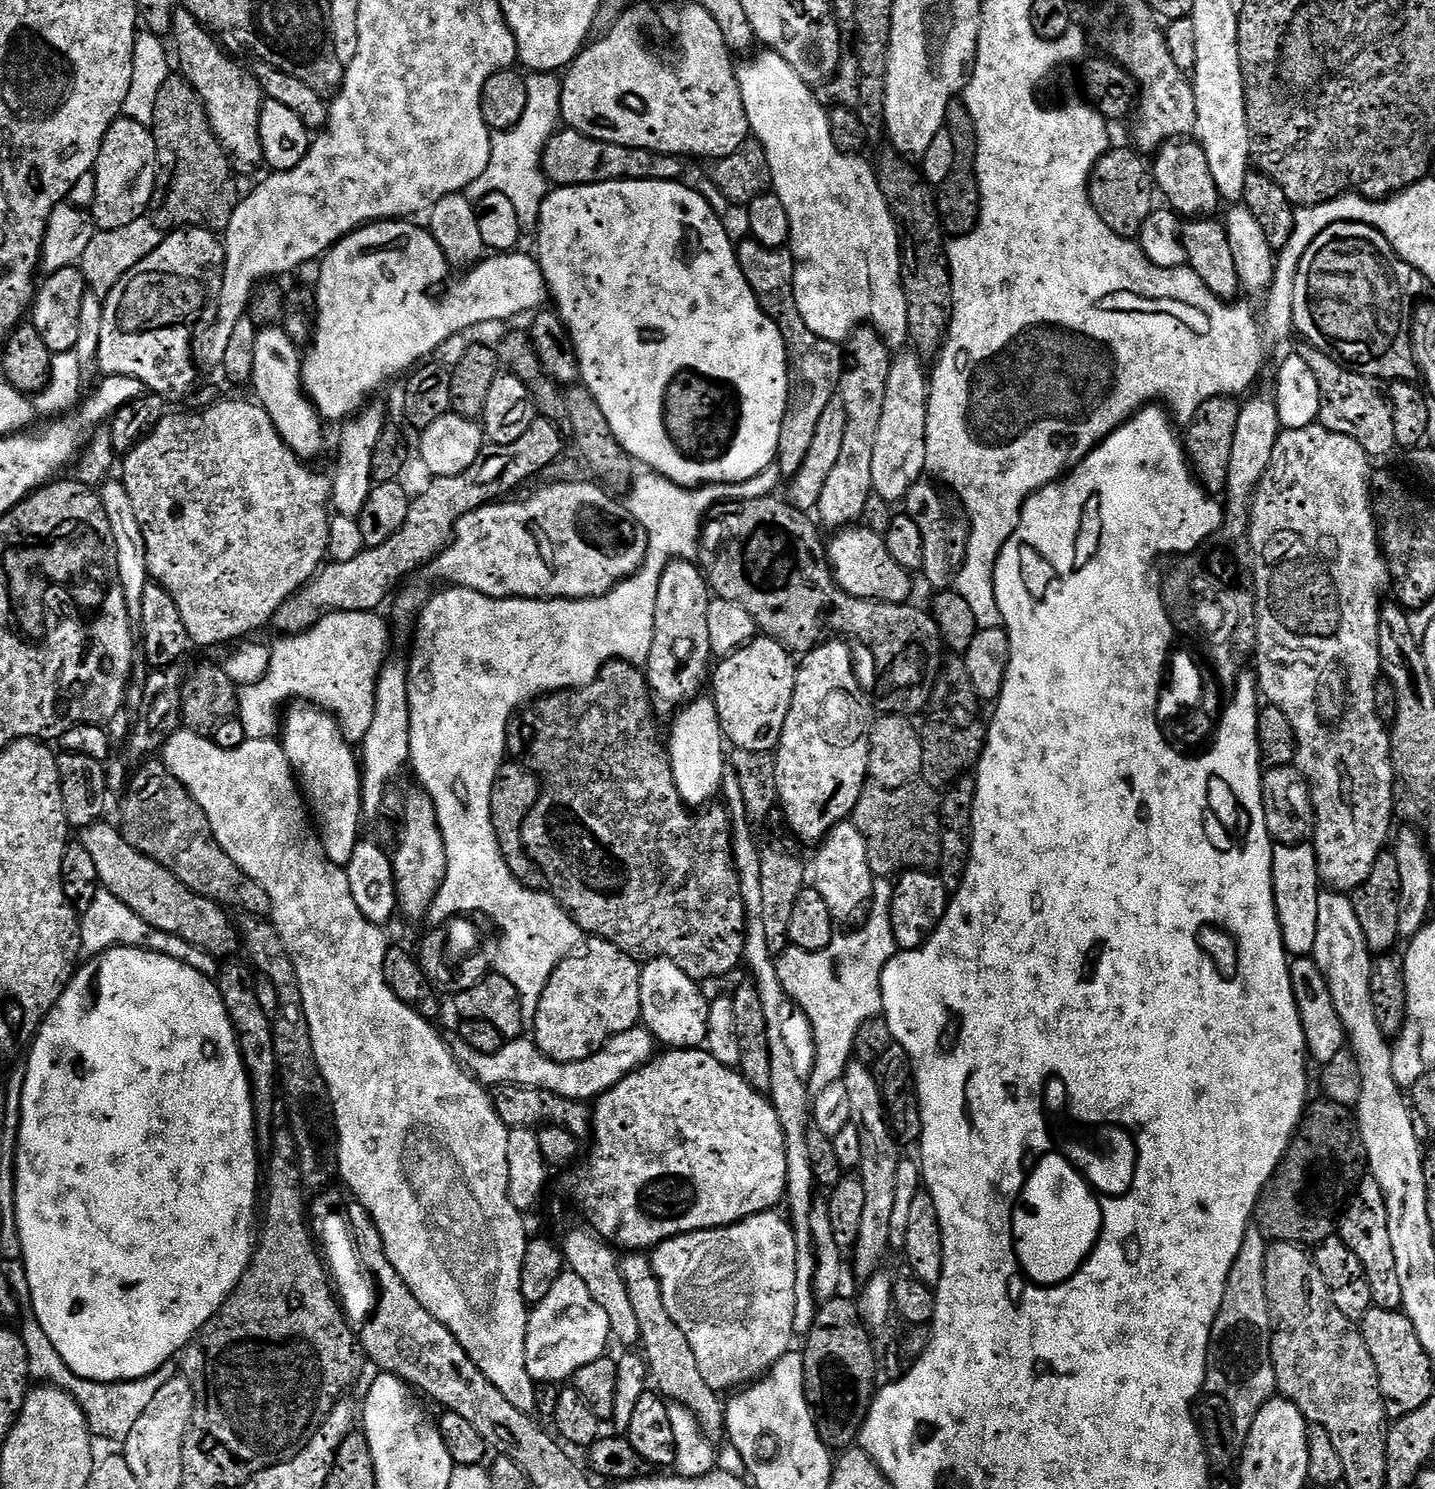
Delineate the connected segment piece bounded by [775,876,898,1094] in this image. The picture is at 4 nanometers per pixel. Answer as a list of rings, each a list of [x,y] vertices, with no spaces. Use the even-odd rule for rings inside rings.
[[[875,877],[864,925],[857,932],[833,935],[832,948],[826,946],[821,952],[807,952],[789,946],[775,961],[787,999],[793,1000],[802,1010],[808,1008],[806,1016],[812,1023],[816,1039],[816,1065],[808,1080],[812,1094],[825,1090],[826,1086],[843,1077],[844,1069],[854,1056],[852,1047],[858,1026],[884,1011],[882,970],[898,951],[890,918],[893,887],[889,877]]]

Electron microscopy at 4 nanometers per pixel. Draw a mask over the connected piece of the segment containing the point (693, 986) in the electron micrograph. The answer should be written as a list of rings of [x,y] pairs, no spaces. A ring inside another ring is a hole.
[[[649,959],[640,970],[640,1018],[643,1027],[669,1049],[700,1048],[707,1041],[710,1018],[710,1000],[704,997],[700,988],[703,987],[672,960]]]

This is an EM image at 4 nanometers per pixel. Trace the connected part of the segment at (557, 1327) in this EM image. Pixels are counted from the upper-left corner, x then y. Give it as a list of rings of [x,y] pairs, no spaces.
[[[565,1271],[554,1282],[554,1287],[550,1289],[550,1294],[542,1298],[540,1304],[535,1305],[528,1313],[528,1329],[526,1330],[526,1370],[530,1372],[530,1378],[540,1384],[559,1385],[560,1380],[571,1381],[572,1376],[586,1362],[594,1362],[599,1356],[605,1355],[609,1351],[608,1340],[613,1339],[610,1330],[610,1318],[606,1318],[606,1310],[594,1302],[590,1290],[586,1290],[586,1282],[578,1278],[578,1274]]]

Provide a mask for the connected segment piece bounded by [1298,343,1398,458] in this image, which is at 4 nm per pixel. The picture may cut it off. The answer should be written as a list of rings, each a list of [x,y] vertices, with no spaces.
[[[1301,343],[1299,347],[1298,355],[1306,358],[1306,366],[1314,370],[1314,379],[1318,381],[1319,424],[1332,432],[1346,434],[1346,438],[1354,438],[1354,442],[1358,442],[1358,446],[1362,446],[1362,450],[1366,450],[1369,457],[1388,456],[1392,451],[1397,451],[1392,405],[1389,404],[1381,385],[1367,376],[1359,376],[1349,368],[1343,368],[1337,360],[1330,359],[1308,344]]]

